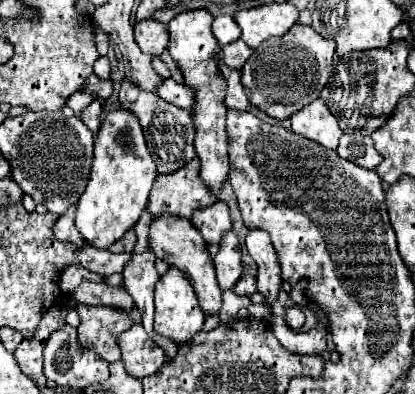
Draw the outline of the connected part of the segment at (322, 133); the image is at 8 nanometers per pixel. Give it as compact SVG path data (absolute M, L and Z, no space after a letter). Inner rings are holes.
M316 99L310 105L306 105L304 109L300 109L298 113L294 113L290 117L290 121L292 121L292 131L296 135L312 139L312 141L324 145L326 149L338 147L342 129L338 127L336 117L328 111L328 107L324 105L322 99Z

